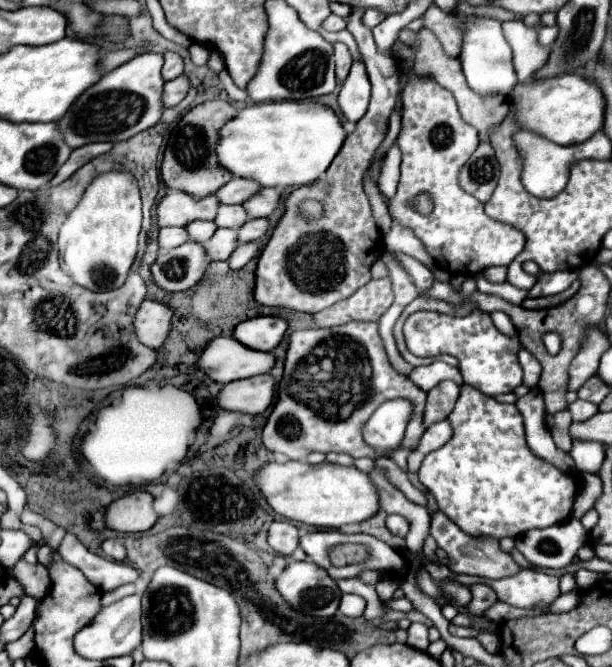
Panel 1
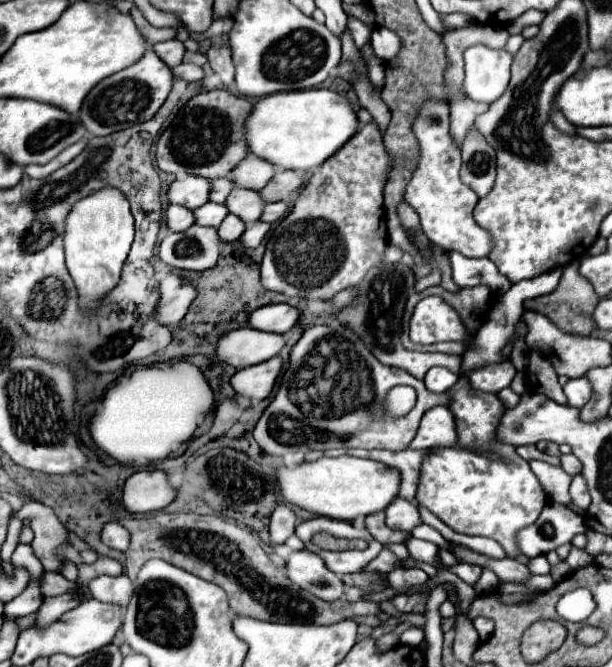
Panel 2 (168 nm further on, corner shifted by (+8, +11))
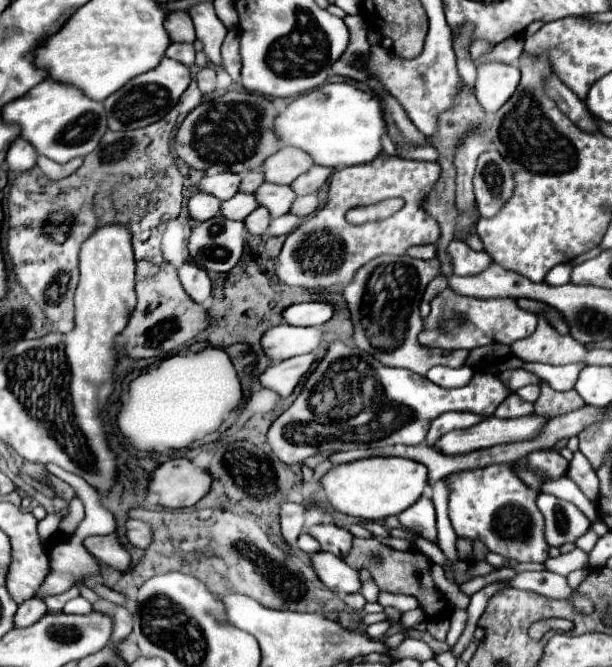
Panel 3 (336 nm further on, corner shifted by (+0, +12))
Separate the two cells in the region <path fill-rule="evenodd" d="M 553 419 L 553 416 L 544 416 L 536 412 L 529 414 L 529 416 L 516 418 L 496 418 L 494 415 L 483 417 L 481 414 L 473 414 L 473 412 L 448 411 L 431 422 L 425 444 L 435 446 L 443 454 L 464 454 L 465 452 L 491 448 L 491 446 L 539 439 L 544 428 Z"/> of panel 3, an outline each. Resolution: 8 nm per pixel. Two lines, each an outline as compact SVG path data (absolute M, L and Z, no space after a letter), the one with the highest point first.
M448 411L431 422L425 444L434 446L437 440L440 440L441 436L444 436L444 434L470 428L474 426L474 424L479 424L479 422L484 419L485 417L481 414L473 414L473 412Z
M536 412L529 414L529 416L516 418L496 418L496 416L492 415L485 417L479 424L474 424L474 426L470 428L451 431L444 434L444 436L441 436L440 440L437 440L434 446L443 452L443 454L455 455L491 448L491 446L498 446L501 444L539 439L544 428L547 427L547 424L551 423L553 419L553 416L544 416Z

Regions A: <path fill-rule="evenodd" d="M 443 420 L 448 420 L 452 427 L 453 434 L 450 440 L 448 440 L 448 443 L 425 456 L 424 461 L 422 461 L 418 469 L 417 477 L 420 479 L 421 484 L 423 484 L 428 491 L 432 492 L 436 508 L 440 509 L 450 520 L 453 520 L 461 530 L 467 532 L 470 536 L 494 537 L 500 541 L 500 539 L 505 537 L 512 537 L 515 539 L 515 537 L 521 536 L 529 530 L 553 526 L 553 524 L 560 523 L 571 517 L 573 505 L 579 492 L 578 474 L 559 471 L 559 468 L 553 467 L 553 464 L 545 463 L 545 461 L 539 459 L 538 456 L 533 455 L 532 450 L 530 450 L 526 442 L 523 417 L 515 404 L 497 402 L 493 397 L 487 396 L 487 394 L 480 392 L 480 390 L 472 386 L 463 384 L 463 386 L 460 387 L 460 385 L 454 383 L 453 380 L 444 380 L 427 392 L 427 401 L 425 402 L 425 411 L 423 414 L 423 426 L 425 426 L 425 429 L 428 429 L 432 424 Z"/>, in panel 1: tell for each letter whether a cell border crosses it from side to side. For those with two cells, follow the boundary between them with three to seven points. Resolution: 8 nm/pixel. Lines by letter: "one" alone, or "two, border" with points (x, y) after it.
A: two, border (461, 387), (455, 403), (447, 419)

